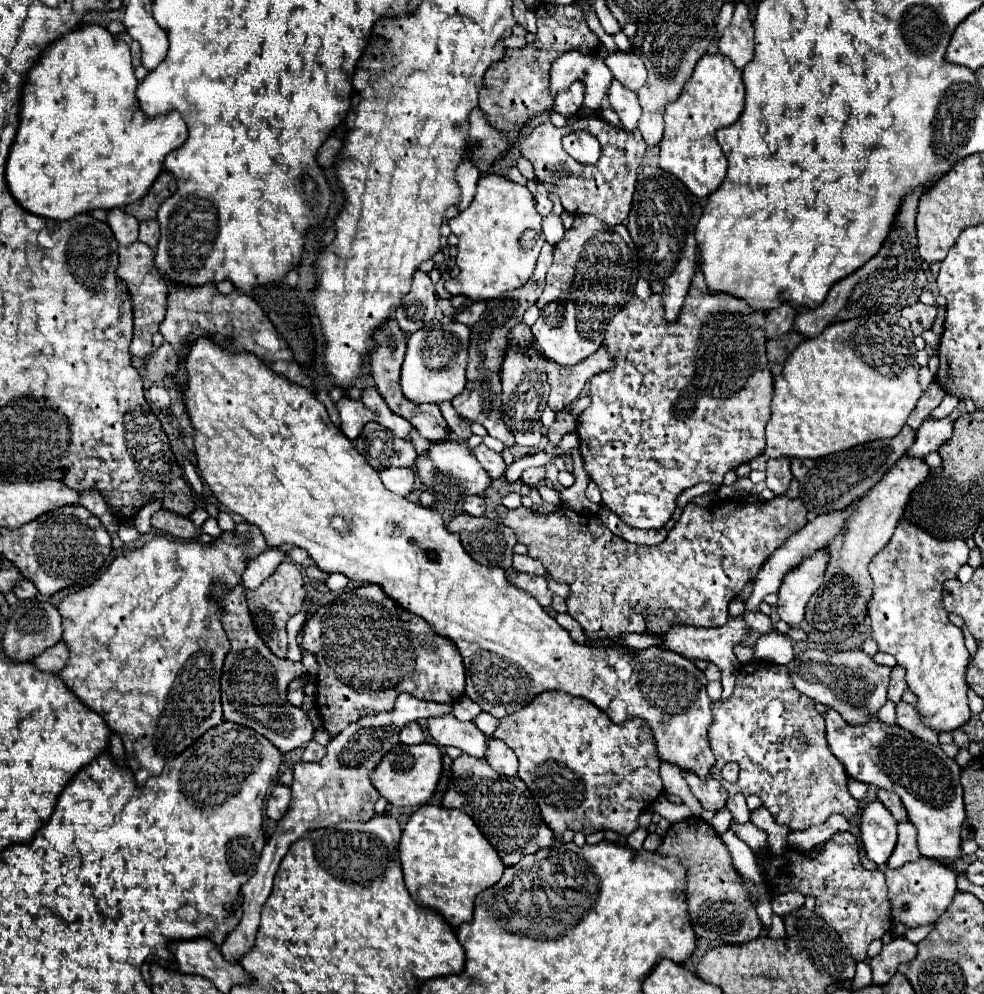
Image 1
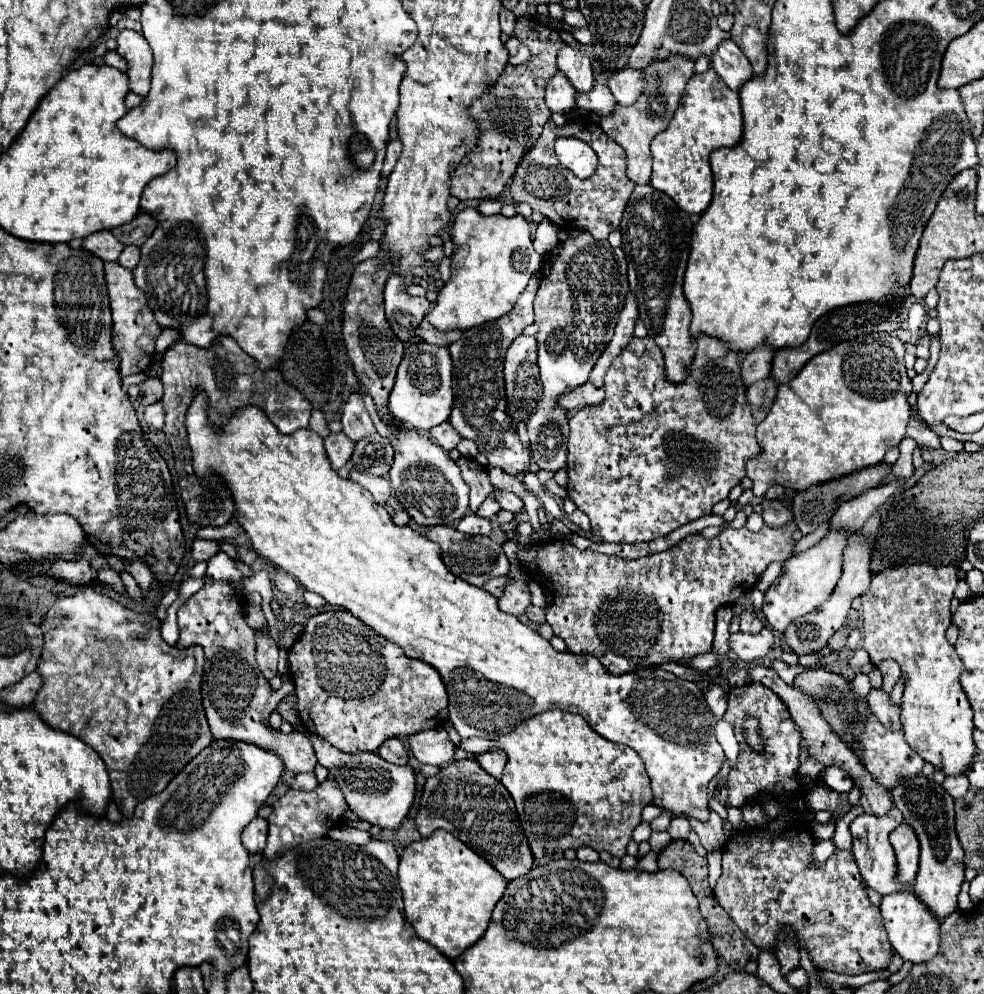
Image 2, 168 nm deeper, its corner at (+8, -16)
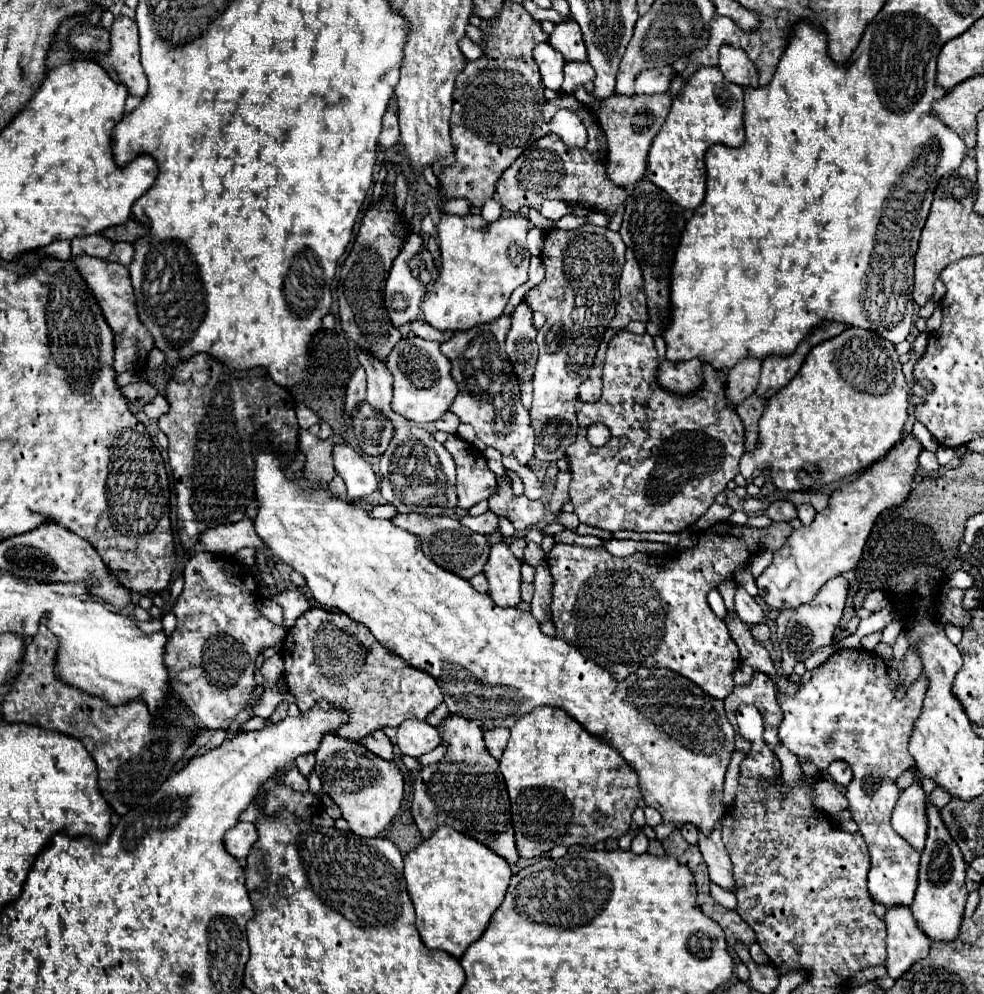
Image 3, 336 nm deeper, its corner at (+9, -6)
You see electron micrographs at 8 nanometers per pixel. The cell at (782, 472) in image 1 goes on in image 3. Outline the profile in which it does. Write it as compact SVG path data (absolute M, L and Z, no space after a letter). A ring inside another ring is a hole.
M776 500L770 504L770 508L766 510L766 516L772 522L790 522L792 518L796 518L796 506L788 500Z

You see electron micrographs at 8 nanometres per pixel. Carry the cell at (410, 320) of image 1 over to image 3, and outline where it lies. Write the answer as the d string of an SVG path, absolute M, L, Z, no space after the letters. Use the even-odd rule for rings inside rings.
M412 234L404 242L400 254L396 256L386 282L384 304L396 328L416 320L422 306L422 298L426 294L426 286L416 276L412 276L410 268L406 266L406 262L420 250L422 250L422 238L418 234Z

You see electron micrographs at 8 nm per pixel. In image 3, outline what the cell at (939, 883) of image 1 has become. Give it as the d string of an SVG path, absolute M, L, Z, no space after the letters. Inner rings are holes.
M888 906L886 910L886 928L888 928L888 960L886 970L890 978L900 978L916 960L926 958L932 940L920 930L916 918L908 906Z

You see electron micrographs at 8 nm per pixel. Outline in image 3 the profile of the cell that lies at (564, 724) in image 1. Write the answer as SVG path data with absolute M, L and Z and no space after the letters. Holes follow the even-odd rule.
M554 706L534 708L512 726L508 746L500 758L500 770L512 802L512 824L522 858L542 856L558 844L596 844L604 838L618 838L628 830L632 822L630 816L642 798L638 774L624 758L620 758L620 752L614 746L608 746L604 738L592 736L584 730L584 726L570 718L562 708Z

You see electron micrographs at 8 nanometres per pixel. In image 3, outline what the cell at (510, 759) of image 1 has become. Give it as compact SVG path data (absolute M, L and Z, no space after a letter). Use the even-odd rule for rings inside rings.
M494 728L494 730L484 732L486 748L496 760L502 756L502 752L506 748L506 742L508 742L508 736L510 736L510 730L506 730L506 728Z

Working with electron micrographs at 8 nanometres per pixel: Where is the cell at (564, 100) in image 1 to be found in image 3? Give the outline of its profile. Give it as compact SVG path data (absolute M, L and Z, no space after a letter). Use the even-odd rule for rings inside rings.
M544 44L544 46L536 46L536 62L540 66L544 86L558 92L562 86L562 80L564 80L562 68L564 68L566 60L556 50L552 50L552 46Z

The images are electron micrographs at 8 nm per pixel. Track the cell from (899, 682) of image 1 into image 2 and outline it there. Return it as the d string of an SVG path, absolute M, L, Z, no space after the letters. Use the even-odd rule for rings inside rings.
M883 660L883 664L879 664L879 670L883 674L883 690L885 692L891 692L895 682L899 680L901 676L901 668L895 660Z

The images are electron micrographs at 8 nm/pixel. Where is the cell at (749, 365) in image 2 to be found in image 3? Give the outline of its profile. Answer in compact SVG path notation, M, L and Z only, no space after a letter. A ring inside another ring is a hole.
M746 356L728 372L726 378L728 398L732 400L734 406L738 406L744 398L748 398L756 390L760 370L762 370L762 360L756 356Z

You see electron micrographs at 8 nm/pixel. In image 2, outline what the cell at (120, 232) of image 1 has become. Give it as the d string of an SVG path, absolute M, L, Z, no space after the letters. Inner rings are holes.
M101 230L101 232L95 232L95 234L87 236L83 240L81 248L93 252L103 262L117 262L119 254L123 250L123 244L119 240L115 240L115 236L109 230Z

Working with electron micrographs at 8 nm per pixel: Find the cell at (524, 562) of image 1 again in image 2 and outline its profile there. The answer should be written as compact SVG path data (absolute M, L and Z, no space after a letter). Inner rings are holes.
M493 578L493 580L487 580L487 582L483 584L483 590L489 592L491 596L499 598L501 592L503 592L503 584L505 584L505 582L507 582L507 578Z

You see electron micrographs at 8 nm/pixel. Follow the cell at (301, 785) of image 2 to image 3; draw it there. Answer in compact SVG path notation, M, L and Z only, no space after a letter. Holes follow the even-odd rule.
M296 766L286 774L284 784L290 786L292 790L298 790L298 792L306 792L306 790L308 790L308 778L304 778L304 776L300 774L300 770L296 770Z

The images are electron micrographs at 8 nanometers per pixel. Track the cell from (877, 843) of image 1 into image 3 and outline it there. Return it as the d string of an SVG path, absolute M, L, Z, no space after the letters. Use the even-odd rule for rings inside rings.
M868 650L834 652L824 664L814 668L810 682L798 694L778 694L778 702L784 712L778 736L792 754L804 762L812 762L820 771L835 760L848 762L854 770L846 798L848 810L870 852L870 896L884 906L910 906L920 854L892 830L890 814L900 794L896 780L904 770L914 766L914 758L908 754L908 734L920 706L896 700L884 662Z

